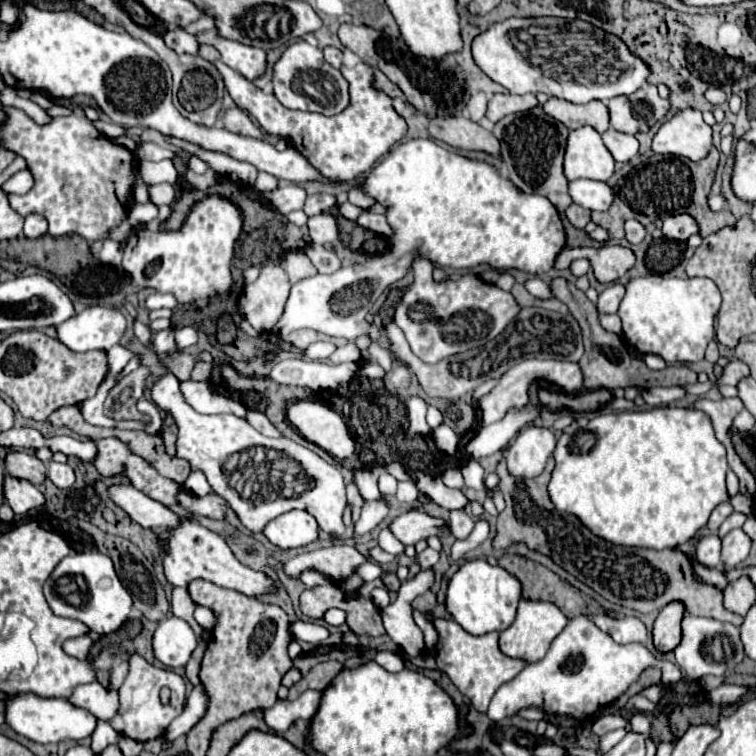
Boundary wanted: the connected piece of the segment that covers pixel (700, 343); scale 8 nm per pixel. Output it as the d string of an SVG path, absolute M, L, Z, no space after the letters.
M647 275L627 283L627 295L619 305L625 339L641 353L655 353L667 363L701 361L707 343L715 337L715 317L721 293L707 277L677 279L669 275Z

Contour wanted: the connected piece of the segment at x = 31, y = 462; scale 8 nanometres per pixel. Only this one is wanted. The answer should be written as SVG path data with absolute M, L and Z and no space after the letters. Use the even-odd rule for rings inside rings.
M9 451L7 453L5 469L11 477L25 479L33 485L41 485L45 481L45 473L47 473L47 467L35 455L21 453L21 451Z

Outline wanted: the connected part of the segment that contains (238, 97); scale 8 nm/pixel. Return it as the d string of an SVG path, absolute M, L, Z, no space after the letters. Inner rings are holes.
M215 61L215 67L223 75L225 87L239 109L255 117L265 133L277 135L283 139L289 137L293 147L329 179L347 181L369 171L407 133L405 119L393 109L391 97L375 87L373 67L369 67L367 63L359 63L351 69L341 67L343 77L349 81L351 105L347 105L343 113L337 113L333 117L327 117L321 113L287 109L275 99L273 93L263 93L249 79L229 69L223 61Z

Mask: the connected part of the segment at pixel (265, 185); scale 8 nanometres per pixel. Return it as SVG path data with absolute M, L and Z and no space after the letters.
M259 173L255 185L257 185L257 189L261 189L261 191L273 191L273 189L279 185L279 181L277 181L277 177L273 177L273 175L269 175L269 173Z

